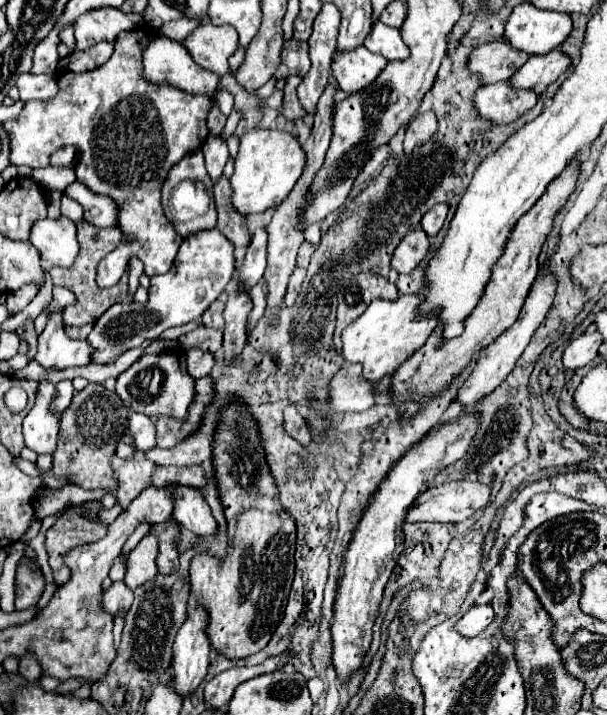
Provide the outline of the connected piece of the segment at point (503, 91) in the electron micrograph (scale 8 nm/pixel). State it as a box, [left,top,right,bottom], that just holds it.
[474,80,538,124]

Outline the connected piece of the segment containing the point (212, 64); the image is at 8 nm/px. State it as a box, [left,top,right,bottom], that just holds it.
[184,22,238,76]

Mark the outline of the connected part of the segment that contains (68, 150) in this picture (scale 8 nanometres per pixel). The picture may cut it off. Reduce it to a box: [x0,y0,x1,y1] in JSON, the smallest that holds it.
[50,146,76,166]

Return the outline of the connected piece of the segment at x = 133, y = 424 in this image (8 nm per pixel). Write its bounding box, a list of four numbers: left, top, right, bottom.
[114,412,156,460]

